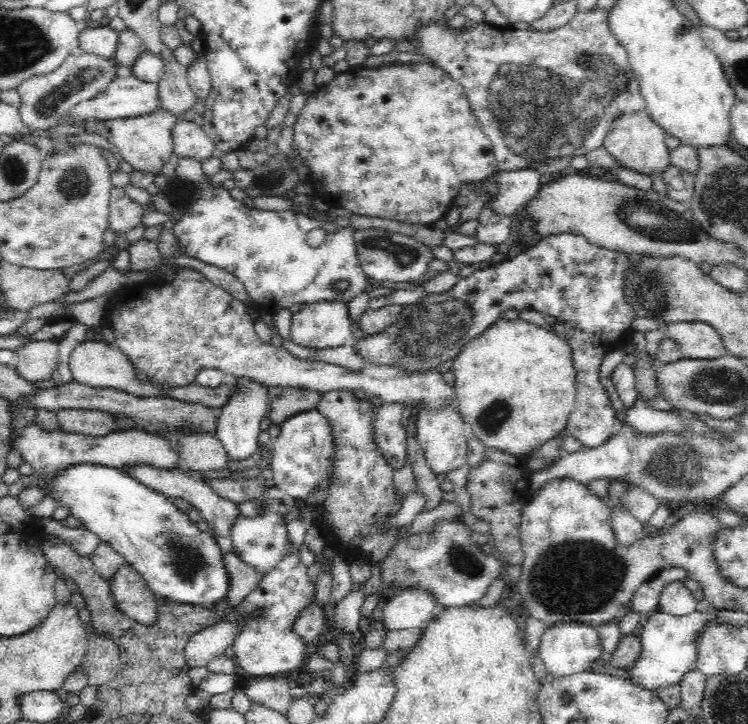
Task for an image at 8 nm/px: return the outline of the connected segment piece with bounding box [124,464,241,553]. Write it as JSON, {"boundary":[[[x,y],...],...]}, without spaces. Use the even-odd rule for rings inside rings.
{"boundary":[[[148,464],[134,465],[133,467],[127,466],[124,468],[124,472],[126,472],[127,475],[138,480],[147,488],[162,494],[166,498],[181,498],[189,502],[192,506],[195,506],[200,511],[203,520],[206,521],[209,528],[213,530],[211,534],[213,534],[213,537],[216,539],[221,551],[223,553],[233,552],[230,531],[234,521],[236,521],[241,514],[238,505],[231,500],[220,497],[205,483],[196,478],[192,478],[192,476],[186,474],[185,471],[186,468],[182,465],[165,469],[156,469],[156,467]]]}

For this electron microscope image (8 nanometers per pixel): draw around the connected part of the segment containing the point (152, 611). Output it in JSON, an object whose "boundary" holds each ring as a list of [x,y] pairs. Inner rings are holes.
{"boundary":[[[125,562],[118,569],[114,578],[108,580],[108,587],[110,587],[110,593],[114,597],[118,611],[125,618],[145,627],[155,624],[159,599],[149,589],[148,583],[140,576],[140,573],[136,572],[128,563]]]}

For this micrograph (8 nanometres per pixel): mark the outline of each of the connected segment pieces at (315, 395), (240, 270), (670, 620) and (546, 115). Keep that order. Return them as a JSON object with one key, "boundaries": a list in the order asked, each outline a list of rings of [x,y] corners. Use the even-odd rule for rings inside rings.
{"boundaries":[[[[286,387],[280,396],[271,399],[268,418],[272,425],[280,426],[297,413],[317,409],[322,395],[312,389]]],[[[222,185],[209,187],[199,192],[192,204],[185,209],[184,215],[174,223],[173,235],[181,250],[198,258],[206,264],[228,270],[244,284],[244,288],[253,302],[254,308],[261,314],[275,315],[282,308],[292,304],[312,304],[320,301],[352,300],[359,292],[364,291],[368,277],[358,264],[353,227],[340,227],[325,221],[316,220],[308,215],[296,214],[294,211],[272,211],[248,207],[243,201],[234,199],[230,190]],[[314,228],[326,231],[323,242],[317,247],[306,243],[306,234]],[[348,280],[348,288],[337,291],[332,287],[334,282]]],[[[696,611],[675,617],[668,613],[657,612],[643,621],[637,631],[641,638],[641,655],[627,670],[627,679],[653,692],[665,686],[678,685],[686,672],[695,668],[697,638],[710,622],[716,624],[714,613]]],[[[592,8],[588,11],[580,11],[568,24],[562,25],[562,28],[548,32],[535,31],[530,28],[524,30],[512,27],[499,28],[488,25],[487,23],[474,23],[472,27],[458,29],[446,29],[447,26],[444,22],[418,24],[417,28],[414,28],[416,34],[407,41],[411,42],[413,46],[420,48],[424,56],[431,58],[433,62],[436,62],[438,67],[444,69],[450,75],[450,78],[462,85],[467,99],[471,104],[472,113],[477,116],[484,134],[492,144],[493,153],[500,172],[530,168],[538,171],[540,176],[542,176],[543,174],[564,170],[570,165],[570,161],[574,156],[580,156],[580,154],[585,155],[587,152],[603,147],[606,134],[608,134],[608,130],[612,128],[612,124],[614,124],[614,120],[618,116],[622,116],[622,114],[636,114],[646,109],[646,101],[644,101],[644,97],[642,97],[642,93],[640,92],[638,77],[634,69],[630,66],[626,49],[610,32],[608,16],[610,16],[610,10]]]]}

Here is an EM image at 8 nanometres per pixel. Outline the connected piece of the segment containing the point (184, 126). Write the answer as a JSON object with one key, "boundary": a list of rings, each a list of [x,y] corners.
{"boundary":[[[177,118],[172,129],[172,138],[173,154],[180,158],[194,158],[202,162],[212,156],[215,150],[213,140],[193,121]]]}

